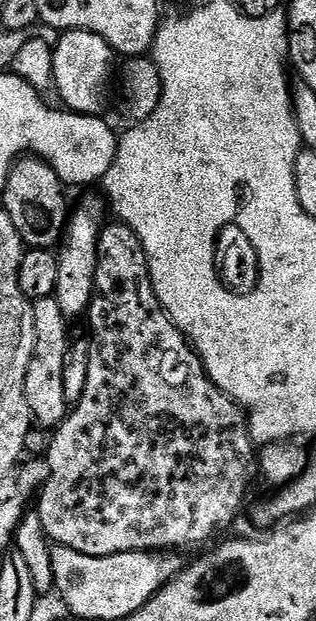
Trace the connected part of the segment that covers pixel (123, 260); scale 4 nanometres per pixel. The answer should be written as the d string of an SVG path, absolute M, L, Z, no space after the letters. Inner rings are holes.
M121 221L107 222L103 226L101 235L99 237L98 245L98 268L95 273L94 281L94 296L90 303L88 310L88 320L90 319L90 331L94 336L89 336L88 342L90 345L90 356L88 357L88 381L84 381L84 393L78 399L78 402L69 408L68 414L61 423L58 424L54 435L50 439L50 452L44 455L46 464L48 465L48 477L46 482L40 488L40 494L36 499L36 510L40 521L44 525L44 534L50 540L51 544L67 547L68 549L76 549L76 553L88 553L88 557L108 557L112 553L128 553L129 551L149 551L151 553L161 553L167 549L182 549L178 547L194 547L197 543L202 543L205 539L210 539L214 535L214 530L217 527L226 527L238 515L238 510L242 507L242 502L246 499L246 490L250 487L250 466L255 466L256 463L256 444L250 437L250 425L246 418L246 412L238 406L234 400L230 399L218 388L212 381L212 377L208 377L208 373L202 364L202 358L198 356L198 352L194 350L186 341L186 336L183 335L174 322L168 317L168 313L160 305L160 301L154 292L154 286L150 280L150 271L146 264L146 254L144 253L144 245L140 241L140 237L136 237L136 233L126 223Z

